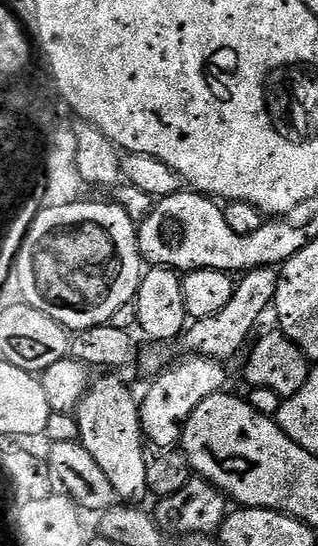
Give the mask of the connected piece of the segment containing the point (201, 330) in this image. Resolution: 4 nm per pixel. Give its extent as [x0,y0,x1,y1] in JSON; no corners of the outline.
[181,267,279,362]

